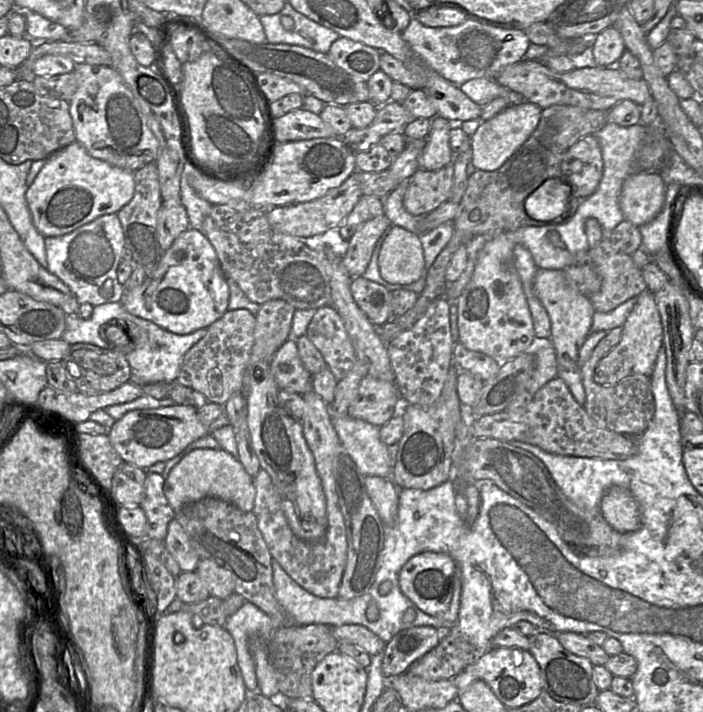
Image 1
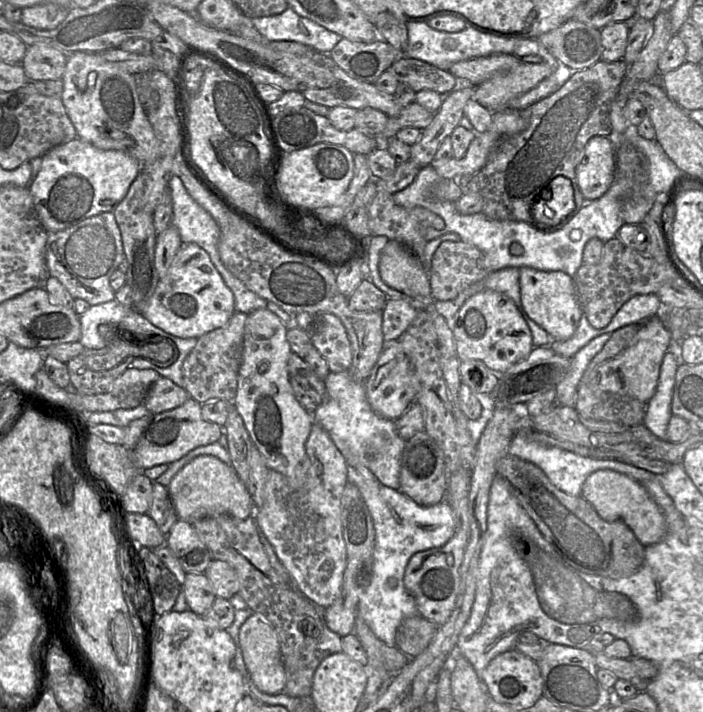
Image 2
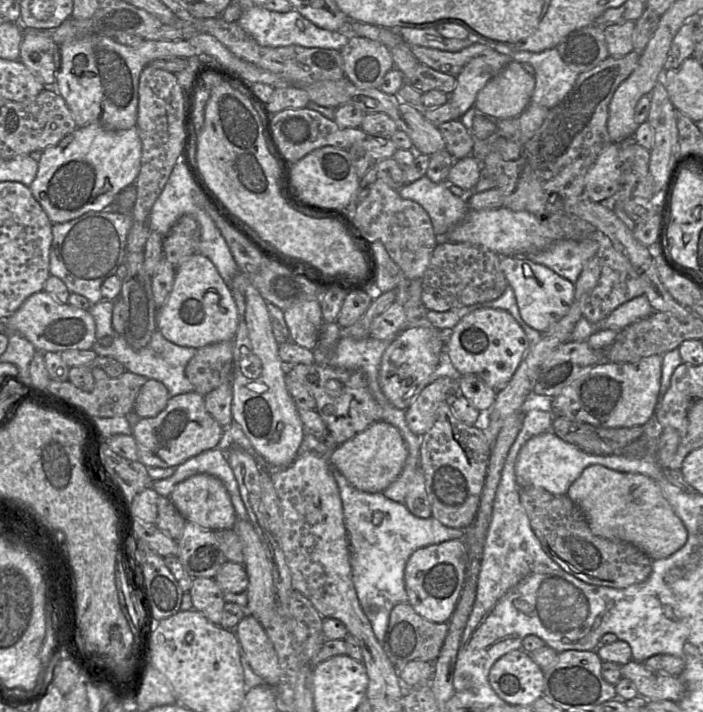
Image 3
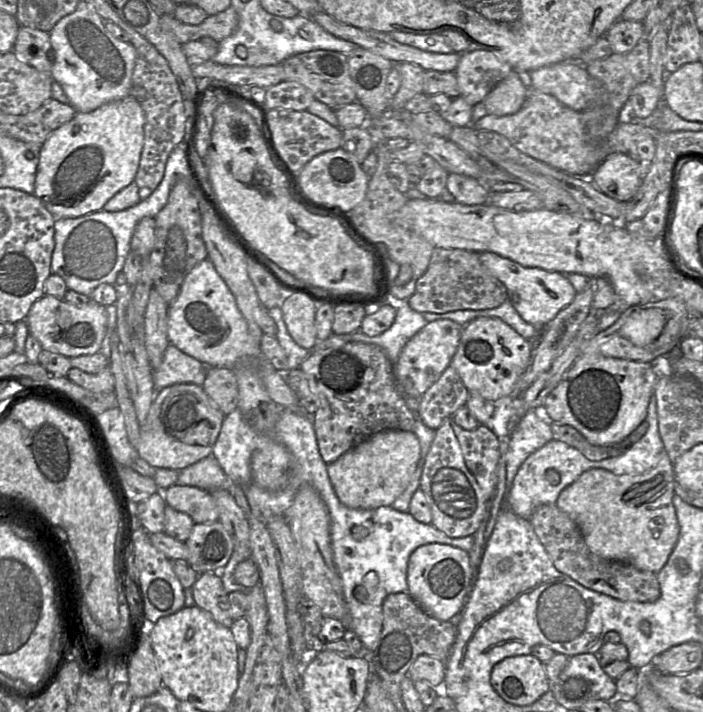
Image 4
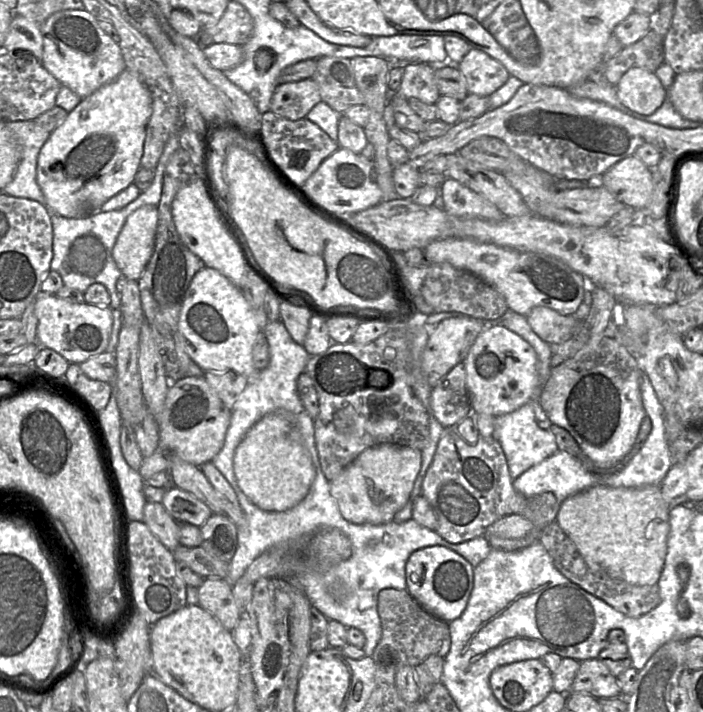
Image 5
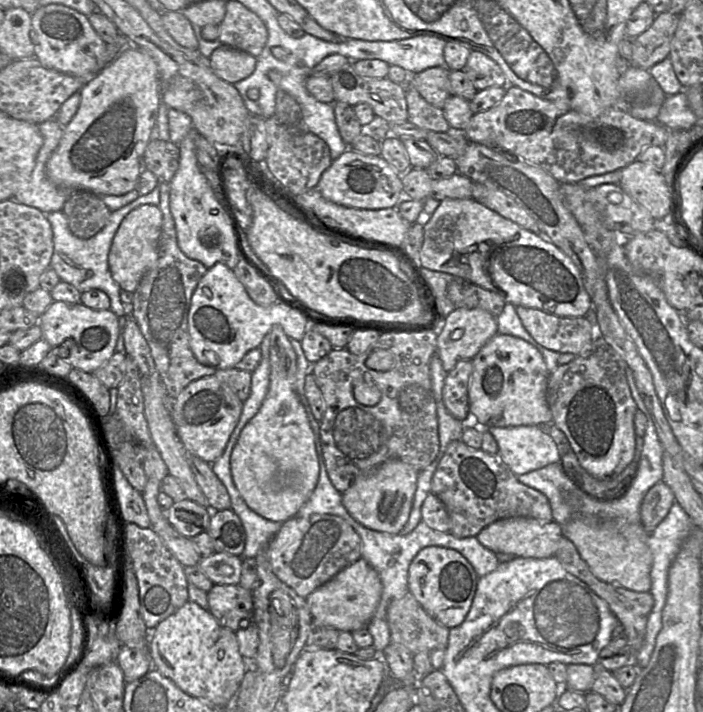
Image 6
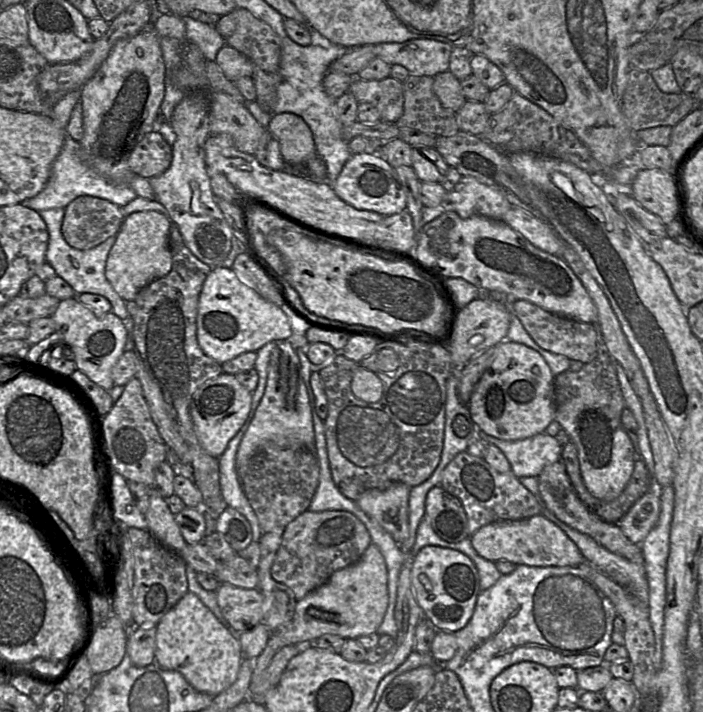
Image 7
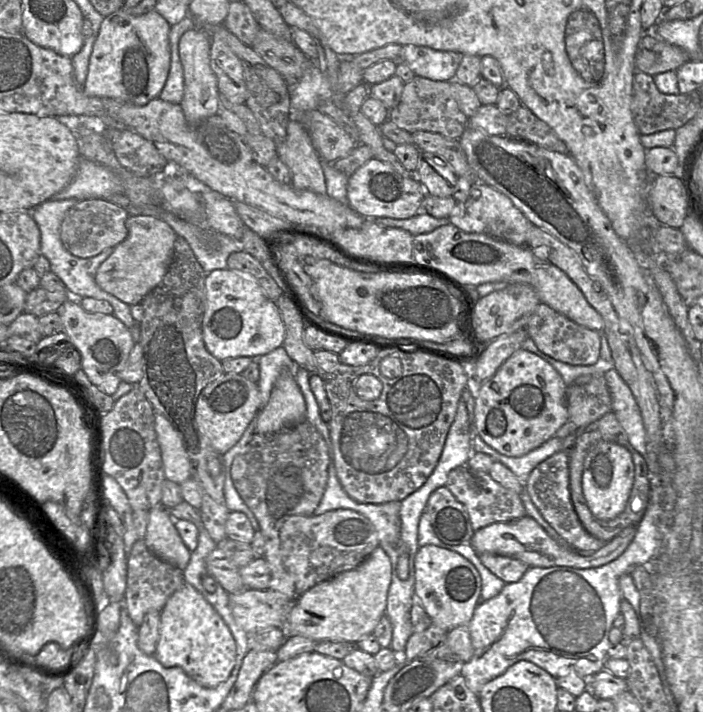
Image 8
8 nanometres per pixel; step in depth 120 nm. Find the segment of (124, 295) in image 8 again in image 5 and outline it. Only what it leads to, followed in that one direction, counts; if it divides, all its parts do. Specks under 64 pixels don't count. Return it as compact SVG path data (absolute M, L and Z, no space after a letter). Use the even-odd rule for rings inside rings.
M144 205L127 217L112 250L113 259L126 279L140 279L154 251L157 224L155 205Z

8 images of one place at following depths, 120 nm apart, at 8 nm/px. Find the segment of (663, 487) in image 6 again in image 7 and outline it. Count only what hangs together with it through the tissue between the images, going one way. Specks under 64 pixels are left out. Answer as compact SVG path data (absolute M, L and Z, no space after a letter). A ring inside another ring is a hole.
M654 486L631 506L618 524L632 543L641 544L656 526L659 514L659 488Z

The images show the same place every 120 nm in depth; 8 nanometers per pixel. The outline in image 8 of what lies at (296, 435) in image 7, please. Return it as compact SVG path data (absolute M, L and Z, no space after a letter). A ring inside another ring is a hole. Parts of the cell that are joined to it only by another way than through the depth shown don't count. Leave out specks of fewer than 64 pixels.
M282 370L269 401L260 414L255 433L278 432L306 420L306 402L294 372Z

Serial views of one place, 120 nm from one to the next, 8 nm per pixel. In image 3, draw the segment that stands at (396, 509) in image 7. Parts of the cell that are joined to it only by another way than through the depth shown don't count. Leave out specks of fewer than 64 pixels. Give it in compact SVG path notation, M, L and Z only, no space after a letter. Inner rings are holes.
M378 421L335 448L329 454L329 464L356 489L379 493L400 475L407 456L407 446L400 431L387 422Z

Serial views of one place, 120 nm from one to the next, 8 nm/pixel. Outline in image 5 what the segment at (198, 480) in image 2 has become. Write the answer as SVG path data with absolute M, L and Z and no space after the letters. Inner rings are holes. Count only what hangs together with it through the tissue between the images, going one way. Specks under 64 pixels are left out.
M176 486L166 490L162 504L177 522L188 522L197 527L201 527L213 514L204 502Z

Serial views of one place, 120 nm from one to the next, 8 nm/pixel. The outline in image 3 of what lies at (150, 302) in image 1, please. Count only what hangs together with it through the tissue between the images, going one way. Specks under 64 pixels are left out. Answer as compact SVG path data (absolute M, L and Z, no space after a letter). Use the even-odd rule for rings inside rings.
M196 252L182 261L178 266L173 289L164 305L157 310L156 326L161 334L170 342L195 349L234 339L238 329L238 309L236 302L229 286L207 257Z

